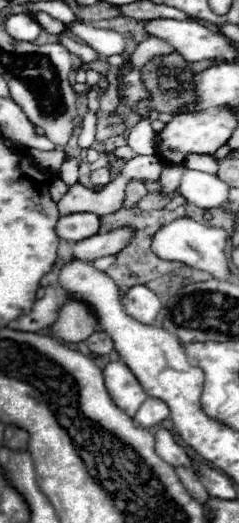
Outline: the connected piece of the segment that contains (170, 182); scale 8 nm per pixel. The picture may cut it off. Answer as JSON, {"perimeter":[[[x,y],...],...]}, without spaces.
{"perimeter":[[[165,166],[163,172],[161,172],[161,194],[163,196],[169,196],[171,192],[175,192],[179,188],[179,180],[181,180],[181,174],[185,172],[185,166]]]}

